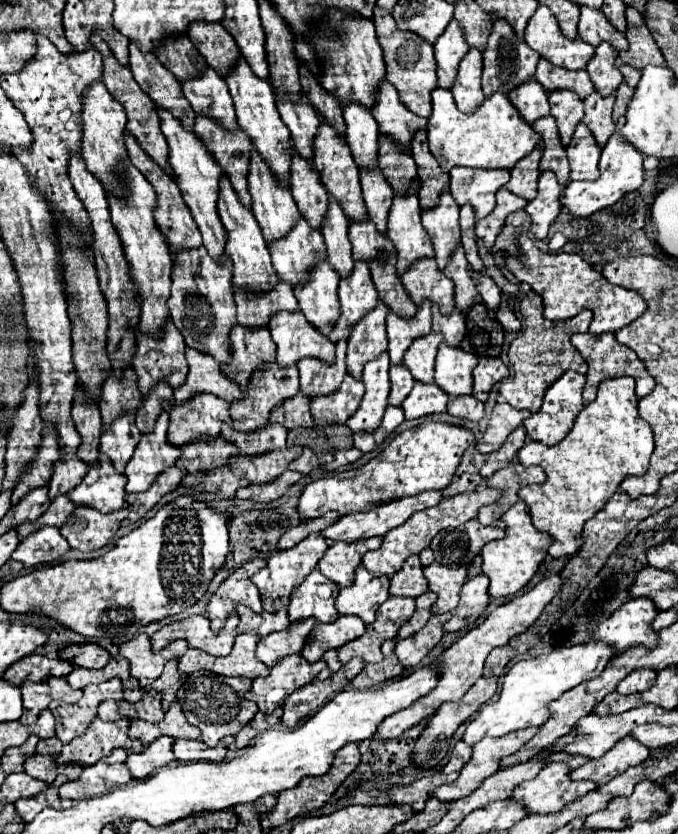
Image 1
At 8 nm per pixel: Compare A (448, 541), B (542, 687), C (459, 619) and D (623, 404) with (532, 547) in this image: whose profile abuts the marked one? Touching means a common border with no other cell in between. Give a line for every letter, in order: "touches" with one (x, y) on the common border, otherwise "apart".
A: touches (496, 539)
B: apart
C: touches (488, 585)
D: touches (535, 526)

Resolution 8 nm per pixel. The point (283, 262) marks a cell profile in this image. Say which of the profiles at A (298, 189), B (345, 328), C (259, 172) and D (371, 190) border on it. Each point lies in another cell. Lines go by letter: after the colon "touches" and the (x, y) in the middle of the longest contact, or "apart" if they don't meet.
A: touches (310, 223)
B: apart
C: touches (286, 233)
D: apart

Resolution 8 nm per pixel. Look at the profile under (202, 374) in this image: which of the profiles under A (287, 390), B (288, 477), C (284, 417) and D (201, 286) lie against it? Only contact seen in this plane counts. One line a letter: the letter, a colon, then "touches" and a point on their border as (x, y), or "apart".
A: touches (236, 400)
B: apart
C: apart
D: touches (205, 353)

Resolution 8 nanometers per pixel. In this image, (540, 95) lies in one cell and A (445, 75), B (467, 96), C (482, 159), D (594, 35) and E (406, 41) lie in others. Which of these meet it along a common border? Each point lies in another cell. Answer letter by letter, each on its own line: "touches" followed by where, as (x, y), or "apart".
A: apart
B: apart
C: touches (518, 111)
D: apart
E: apart

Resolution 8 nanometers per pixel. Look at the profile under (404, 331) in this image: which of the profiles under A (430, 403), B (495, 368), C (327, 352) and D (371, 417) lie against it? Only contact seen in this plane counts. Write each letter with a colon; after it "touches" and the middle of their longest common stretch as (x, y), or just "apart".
A: apart
B: apart
C: apart
D: touches (388, 358)

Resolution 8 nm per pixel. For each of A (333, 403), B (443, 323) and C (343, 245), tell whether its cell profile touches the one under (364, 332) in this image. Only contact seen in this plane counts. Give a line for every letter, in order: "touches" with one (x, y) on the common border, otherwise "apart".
A: touches (354, 376)
B: apart
C: apart

